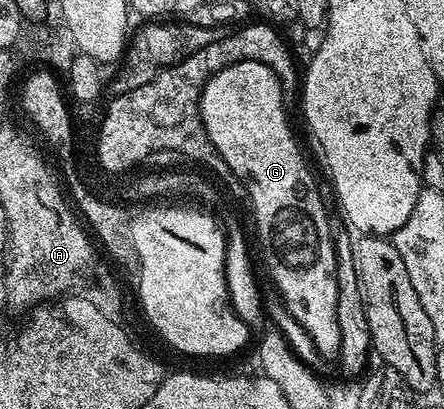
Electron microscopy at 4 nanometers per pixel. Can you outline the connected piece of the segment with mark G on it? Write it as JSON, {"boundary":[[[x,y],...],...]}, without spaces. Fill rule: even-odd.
{"boundary":[[[241,60],[227,68],[221,68],[217,74],[210,77],[202,88],[202,94],[198,100],[198,110],[201,113],[203,125],[207,130],[211,144],[222,156],[236,176],[239,182],[246,188],[249,196],[249,207],[254,210],[254,224],[258,227],[258,240],[262,243],[262,256],[266,259],[266,268],[270,271],[270,276],[274,279],[274,284],[278,287],[278,292],[282,295],[282,300],[286,303],[286,308],[290,311],[290,316],[306,331],[308,339],[314,343],[314,348],[322,356],[337,357],[340,350],[340,322],[336,318],[336,302],[338,301],[338,262],[334,259],[334,239],[330,237],[331,217],[326,217],[326,208],[322,205],[322,196],[318,193],[318,184],[314,181],[314,176],[310,173],[310,168],[306,165],[306,160],[302,157],[302,152],[298,149],[298,144],[294,141],[294,136],[290,133],[290,124],[286,121],[287,105],[282,99],[282,87],[272,74],[268,66],[264,66],[255,60]]]}

